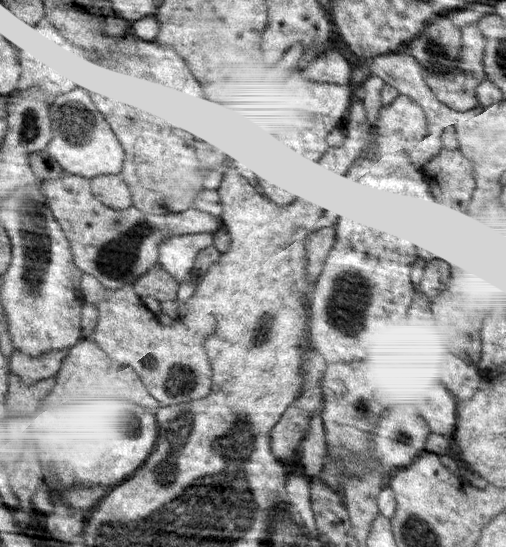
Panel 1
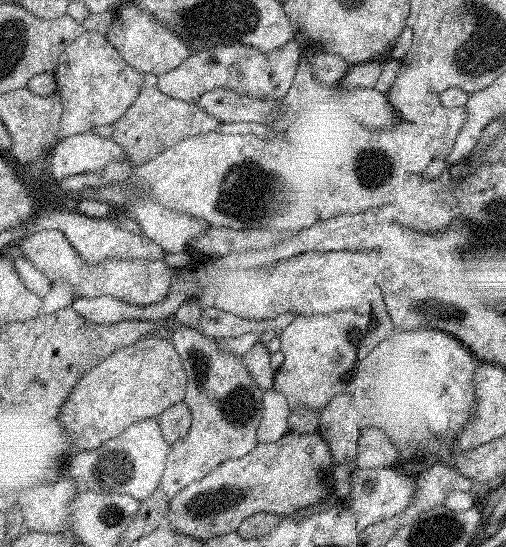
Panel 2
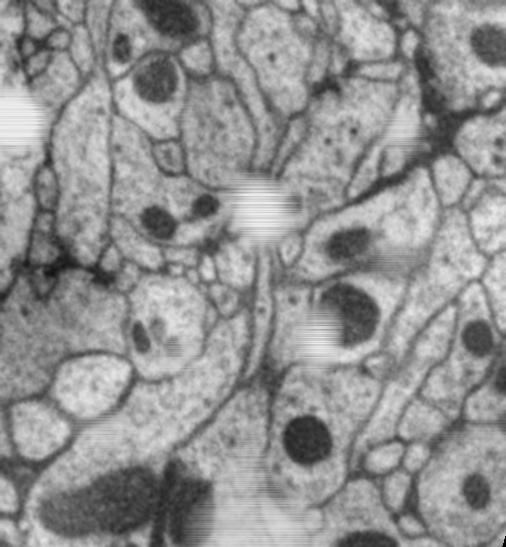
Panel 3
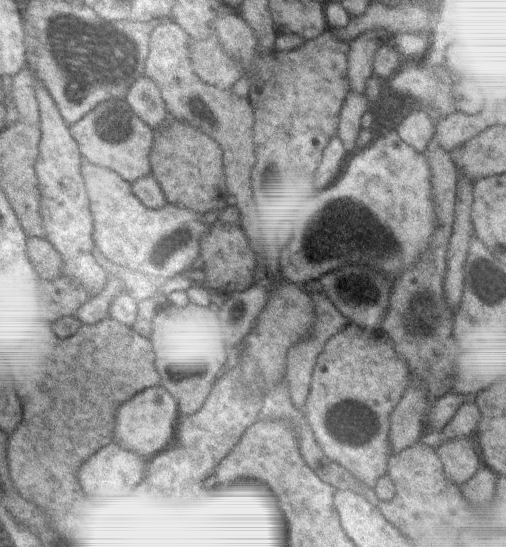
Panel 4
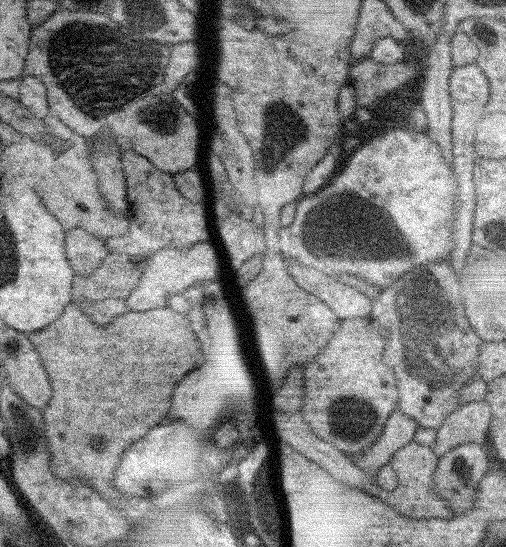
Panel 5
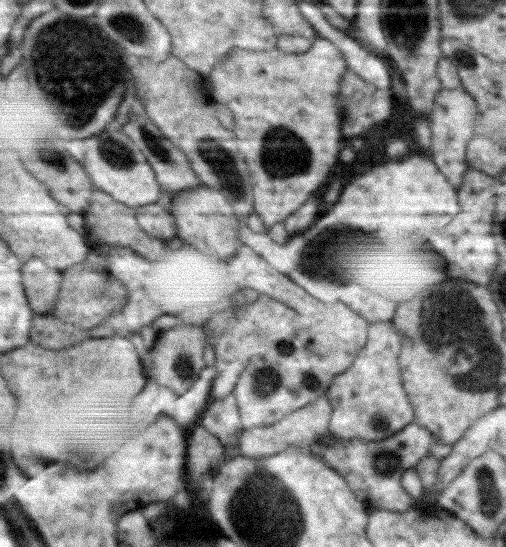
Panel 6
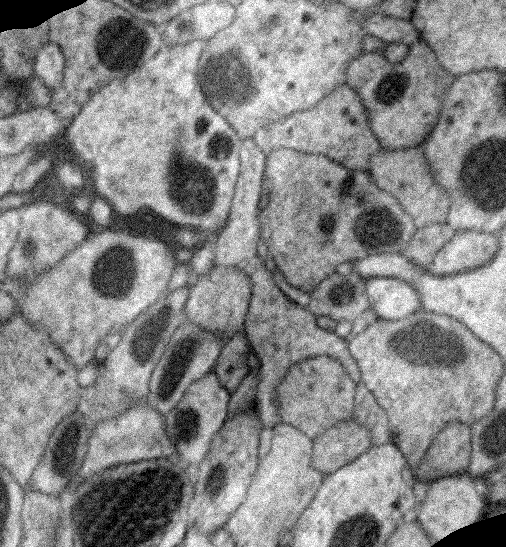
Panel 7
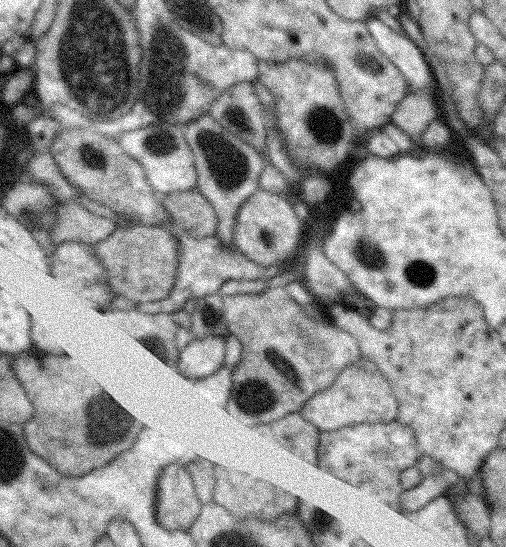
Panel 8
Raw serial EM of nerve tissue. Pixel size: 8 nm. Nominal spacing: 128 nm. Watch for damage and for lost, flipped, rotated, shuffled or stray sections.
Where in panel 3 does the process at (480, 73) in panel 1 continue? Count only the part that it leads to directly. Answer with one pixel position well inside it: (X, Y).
(484, 144)

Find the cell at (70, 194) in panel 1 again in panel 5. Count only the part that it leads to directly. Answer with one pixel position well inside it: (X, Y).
(158, 216)

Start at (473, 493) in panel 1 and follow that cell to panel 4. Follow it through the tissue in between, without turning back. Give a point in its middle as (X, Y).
(430, 510)

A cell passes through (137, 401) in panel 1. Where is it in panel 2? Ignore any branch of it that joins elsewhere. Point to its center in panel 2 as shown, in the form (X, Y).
(362, 395)

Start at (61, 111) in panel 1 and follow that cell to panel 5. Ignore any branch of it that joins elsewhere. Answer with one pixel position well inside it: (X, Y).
(153, 127)

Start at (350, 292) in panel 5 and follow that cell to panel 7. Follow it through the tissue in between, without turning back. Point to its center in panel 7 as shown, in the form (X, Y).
(281, 332)

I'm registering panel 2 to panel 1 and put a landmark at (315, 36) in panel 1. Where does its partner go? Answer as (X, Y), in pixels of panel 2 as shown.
(23, 265)

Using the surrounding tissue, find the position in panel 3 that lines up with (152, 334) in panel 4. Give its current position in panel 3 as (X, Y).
(139, 303)

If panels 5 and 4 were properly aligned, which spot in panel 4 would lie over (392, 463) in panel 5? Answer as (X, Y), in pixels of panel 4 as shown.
(395, 475)

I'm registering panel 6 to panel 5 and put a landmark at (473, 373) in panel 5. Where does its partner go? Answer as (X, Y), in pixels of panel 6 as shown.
(489, 375)

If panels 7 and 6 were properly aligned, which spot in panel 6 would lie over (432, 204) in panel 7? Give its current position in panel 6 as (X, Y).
(261, 455)

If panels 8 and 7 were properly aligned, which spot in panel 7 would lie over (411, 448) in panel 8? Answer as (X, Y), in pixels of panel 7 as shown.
(368, 62)

